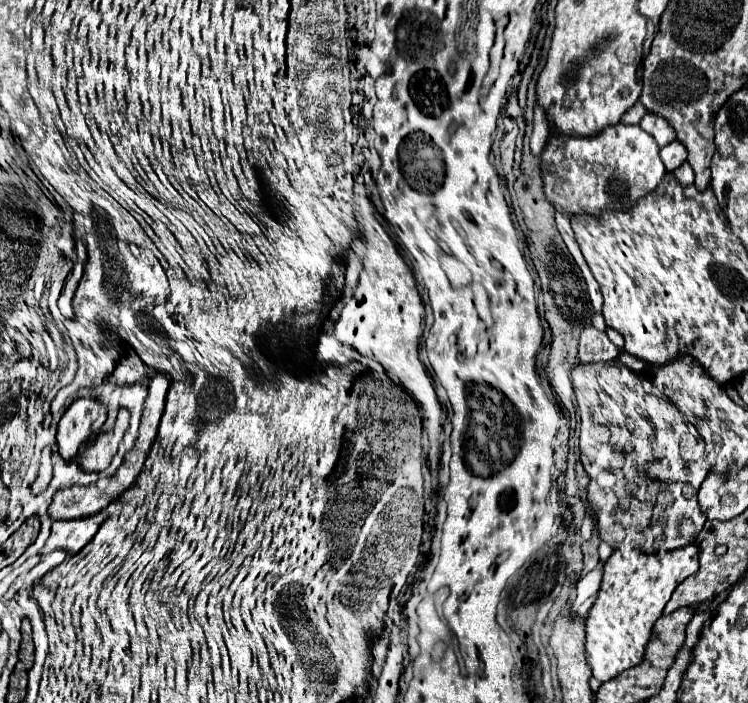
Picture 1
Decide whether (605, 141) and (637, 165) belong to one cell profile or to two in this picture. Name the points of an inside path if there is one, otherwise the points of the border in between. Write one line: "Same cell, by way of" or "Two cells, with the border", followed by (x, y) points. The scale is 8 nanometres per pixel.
Same cell, by way of (631, 157)

